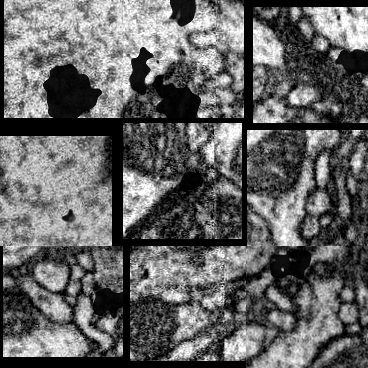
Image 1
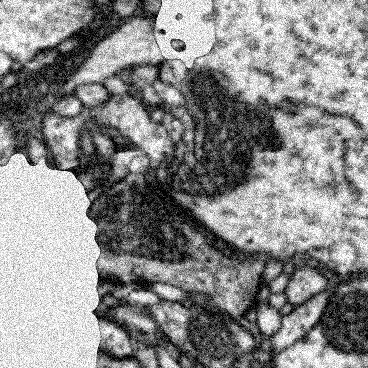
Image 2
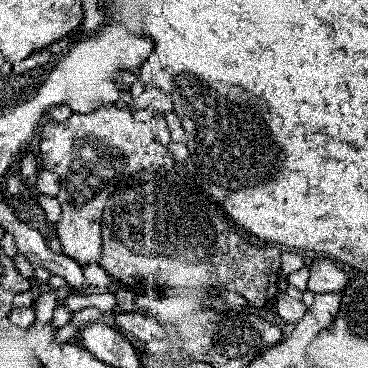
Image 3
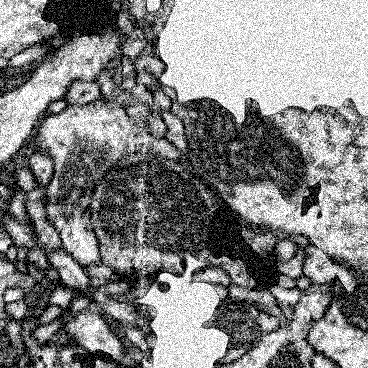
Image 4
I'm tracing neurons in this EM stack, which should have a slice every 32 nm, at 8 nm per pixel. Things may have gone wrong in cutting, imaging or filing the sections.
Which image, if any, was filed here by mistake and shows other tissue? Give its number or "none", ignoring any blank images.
none

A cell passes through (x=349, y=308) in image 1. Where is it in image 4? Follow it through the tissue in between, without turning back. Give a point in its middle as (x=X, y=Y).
(x=18, y=309)

